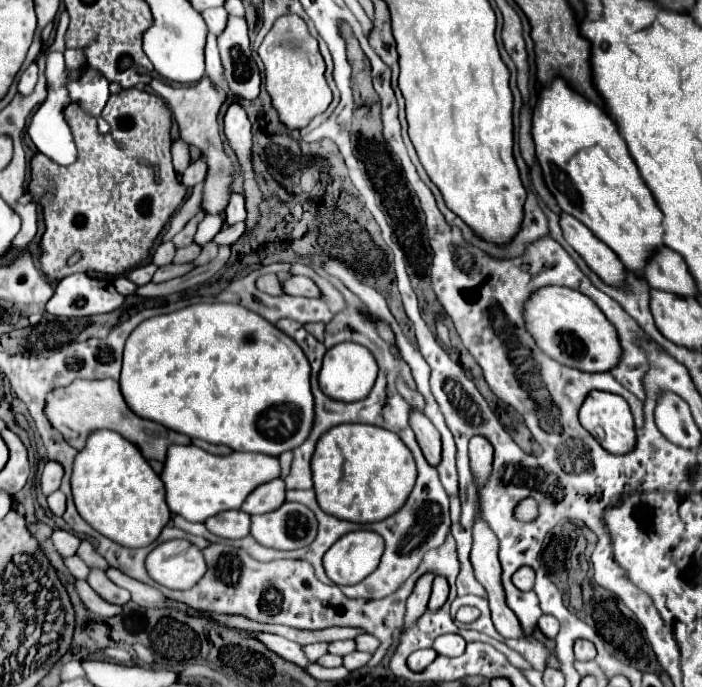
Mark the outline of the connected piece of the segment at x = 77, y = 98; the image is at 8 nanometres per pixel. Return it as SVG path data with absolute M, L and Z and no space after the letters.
M90 67L84 69L84 75L78 81L70 81L68 91L74 103L78 103L86 113L96 117L100 115L110 97L108 79L100 71Z

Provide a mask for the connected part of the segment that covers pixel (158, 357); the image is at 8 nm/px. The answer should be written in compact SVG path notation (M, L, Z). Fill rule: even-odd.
M198 303L190 305L184 309L178 309L168 315L158 315L152 319L146 319L140 323L128 337L126 347L124 347L124 365L122 365L122 377L120 377L120 387L126 403L138 417L158 421L166 425L168 429L174 429L178 433L204 439L208 443L222 443L232 447L234 451L254 451L254 453L266 453L266 455L280 455L284 451L292 451L298 445L302 445L314 425L314 397L310 391L310 363L300 349L300 345L282 333L276 325L268 323L264 317L258 317L258 313L236 305L236 303Z

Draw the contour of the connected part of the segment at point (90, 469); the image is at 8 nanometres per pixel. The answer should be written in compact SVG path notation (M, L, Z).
M114 431L92 433L90 441L86 441L86 447L78 453L72 471L72 495L80 517L98 533L124 547L154 543L162 533L162 529L166 527L166 523L170 521L170 509L166 505L166 489L160 475L154 473L154 469L142 457L136 445L132 445Z

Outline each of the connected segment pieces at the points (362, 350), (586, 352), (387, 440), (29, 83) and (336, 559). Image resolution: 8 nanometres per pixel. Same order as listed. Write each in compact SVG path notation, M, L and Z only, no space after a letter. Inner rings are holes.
M338 343L326 351L324 365L322 365L318 379L320 379L322 391L328 397L334 397L338 401L358 401L358 399L366 397L366 393L370 393L370 389L376 381L376 375L378 375L378 363L364 345Z
M542 287L530 301L526 301L526 325L538 347L562 365L586 371L602 373L620 363L622 347L616 327L606 319L600 307L586 295L568 287Z
M338 425L324 433L312 457L312 479L320 507L346 521L376 523L404 507L416 483L416 463L402 439L374 425Z
M32 63L32 65L22 73L22 77L20 77L20 81L18 81L18 91L20 91L22 95L30 95L30 93L34 91L36 79L38 79L38 65Z
M352 531L340 537L324 555L326 575L336 585L356 585L380 563L384 541L374 531Z

